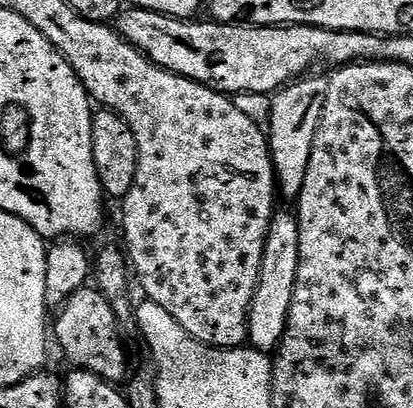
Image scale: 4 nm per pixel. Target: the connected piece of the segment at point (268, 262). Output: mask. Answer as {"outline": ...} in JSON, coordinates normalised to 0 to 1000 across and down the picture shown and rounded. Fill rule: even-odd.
{"outline":[[[666,520],[654,539],[639,596],[639,625],[625,667],[625,696],[615,701],[610,743],[596,762],[596,821],[603,843],[646,870],[671,855],[707,752],[707,713],[717,694],[717,654],[726,654],[726,556],[709,520]]]}

